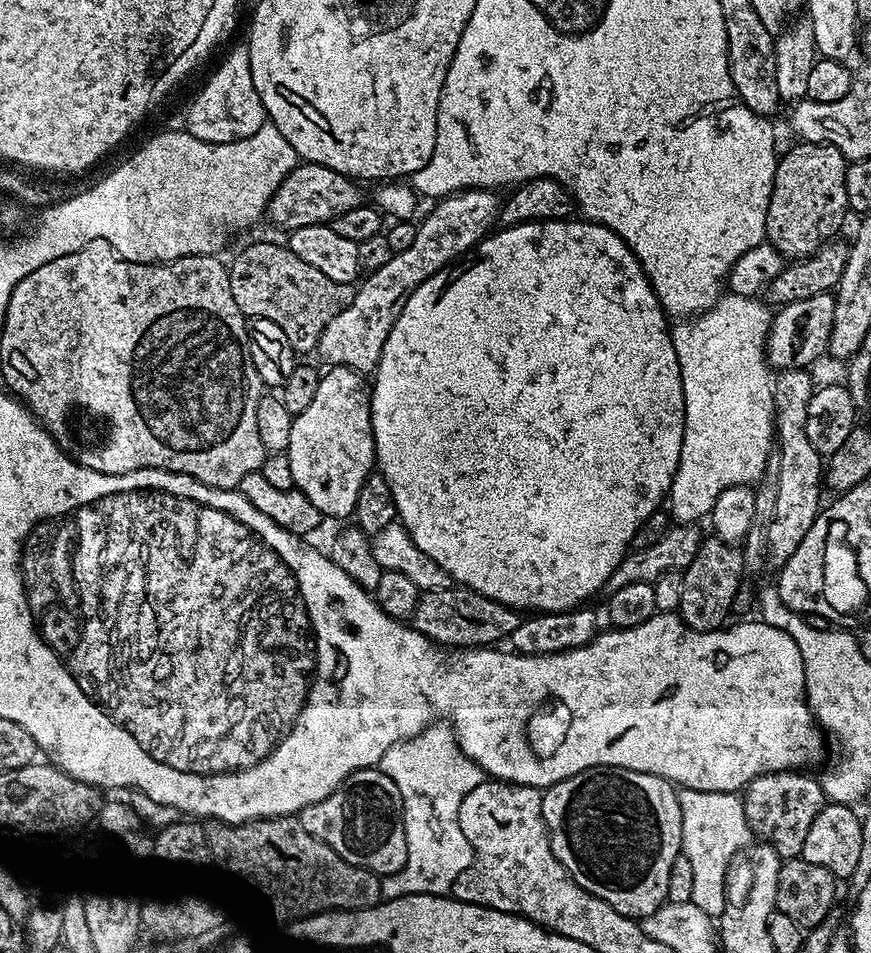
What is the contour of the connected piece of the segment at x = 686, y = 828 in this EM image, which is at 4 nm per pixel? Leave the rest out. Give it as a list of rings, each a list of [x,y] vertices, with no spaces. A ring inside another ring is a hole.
[[[680,788],[676,797],[682,810],[682,855],[694,870],[692,904],[719,918],[726,906],[727,872],[753,839],[746,822],[744,801],[734,792],[703,792],[689,788]]]

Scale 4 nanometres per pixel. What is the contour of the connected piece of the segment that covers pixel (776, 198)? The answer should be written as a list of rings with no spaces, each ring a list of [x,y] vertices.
[[[796,142],[788,153],[781,155],[776,161],[776,173],[770,194],[770,206],[766,210],[767,243],[773,244],[780,255],[789,261],[802,260],[805,256],[813,256],[826,241],[833,239],[836,232],[844,224],[844,215],[849,215],[846,198],[846,174],[849,161],[833,144],[805,144]]]

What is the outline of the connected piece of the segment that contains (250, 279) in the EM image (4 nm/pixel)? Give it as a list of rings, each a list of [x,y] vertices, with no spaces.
[[[283,243],[246,245],[230,260],[228,277],[238,310],[242,310],[246,318],[270,318],[270,322],[285,332],[290,346],[294,346],[298,354],[317,351],[322,330],[354,302],[356,293],[353,285],[334,282],[334,278],[326,278],[318,266],[302,262],[302,258]]]

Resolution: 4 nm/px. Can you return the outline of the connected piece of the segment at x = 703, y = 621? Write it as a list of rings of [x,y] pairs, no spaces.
[[[705,539],[694,562],[690,562],[690,566],[684,569],[683,575],[682,600],[678,615],[685,626],[699,632],[712,632],[716,628],[725,627],[729,619],[728,611],[740,592],[740,579],[745,579],[746,576],[743,551],[725,540]]]

